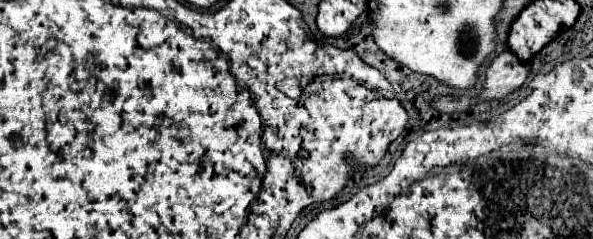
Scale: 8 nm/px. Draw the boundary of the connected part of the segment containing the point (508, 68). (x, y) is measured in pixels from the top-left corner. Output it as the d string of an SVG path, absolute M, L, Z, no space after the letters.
M512 50L502 52L486 70L486 82L484 90L480 92L478 100L492 100L492 98L504 98L512 90L520 88L524 80L530 74L532 64L522 62Z

